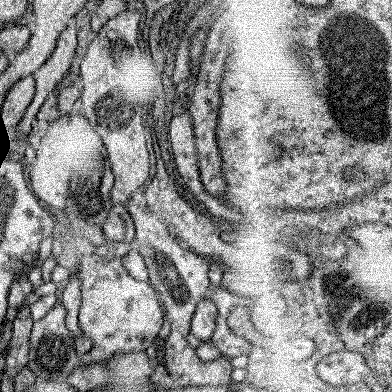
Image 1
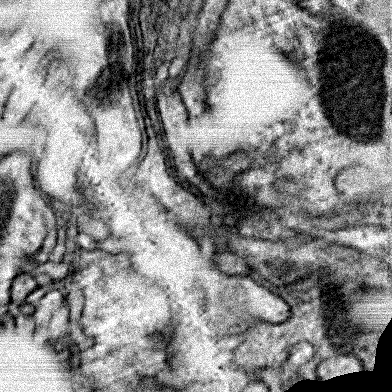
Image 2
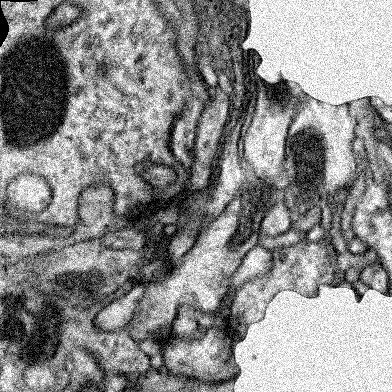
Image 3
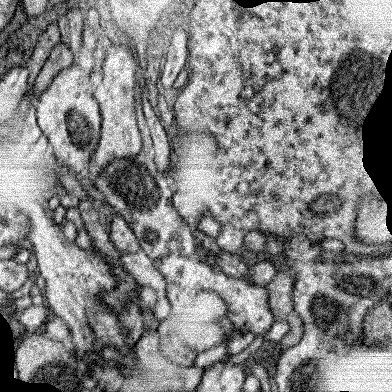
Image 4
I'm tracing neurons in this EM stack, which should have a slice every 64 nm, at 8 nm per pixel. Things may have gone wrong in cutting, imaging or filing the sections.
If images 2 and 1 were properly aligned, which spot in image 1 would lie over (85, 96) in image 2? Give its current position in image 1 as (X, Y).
(96, 115)

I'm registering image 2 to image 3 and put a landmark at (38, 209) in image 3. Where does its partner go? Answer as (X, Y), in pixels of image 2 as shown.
(347, 201)

